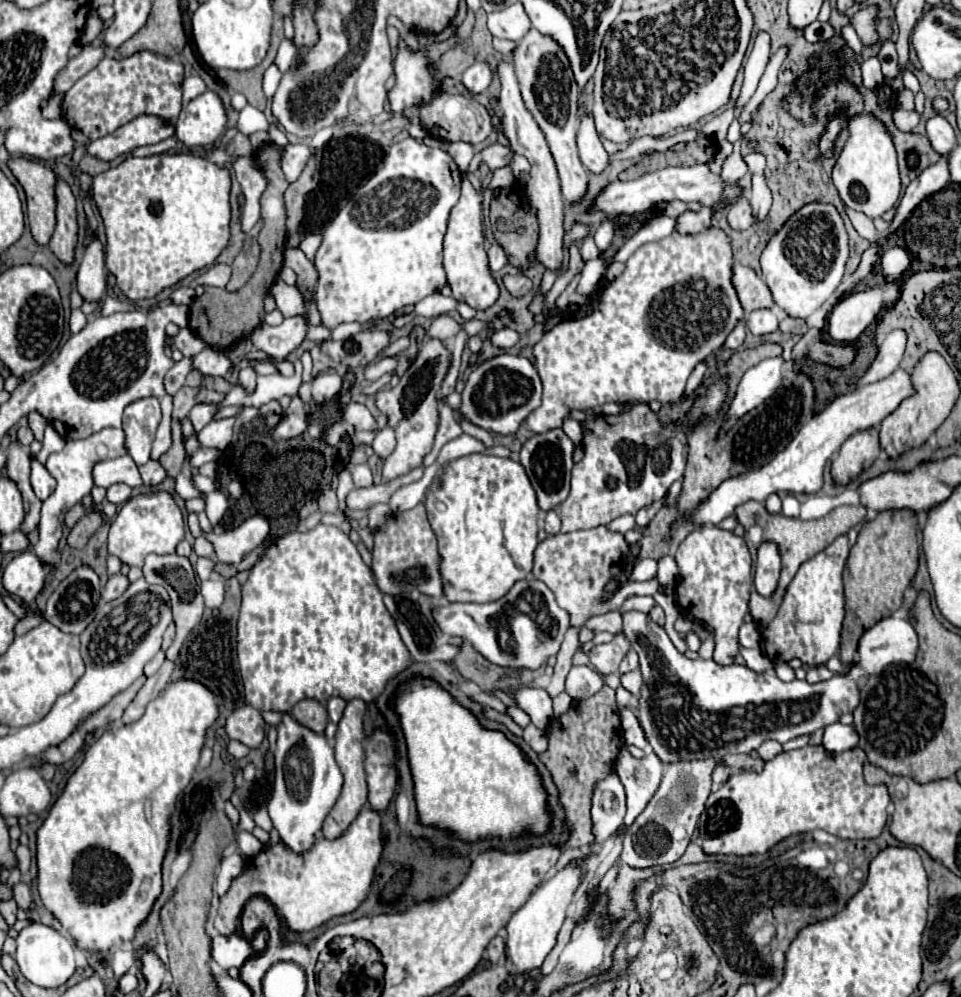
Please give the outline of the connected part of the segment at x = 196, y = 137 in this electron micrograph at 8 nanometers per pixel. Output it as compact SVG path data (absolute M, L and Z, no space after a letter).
M206 90L182 108L176 120L176 136L188 148L200 148L216 142L224 134L226 122L228 116L222 98L216 92Z

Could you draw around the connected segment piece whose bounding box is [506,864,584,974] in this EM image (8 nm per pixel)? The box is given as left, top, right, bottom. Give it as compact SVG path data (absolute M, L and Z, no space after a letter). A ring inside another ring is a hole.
M572 864L564 866L542 888L538 888L528 898L528 902L520 910L516 910L514 916L510 918L510 922L506 926L506 932L508 932L506 956L518 974L528 974L534 968L540 968L544 958L554 948L558 930L566 918L566 908L570 906L574 892L578 890L578 886L582 882L582 874L584 874L584 870L578 866L572 866Z

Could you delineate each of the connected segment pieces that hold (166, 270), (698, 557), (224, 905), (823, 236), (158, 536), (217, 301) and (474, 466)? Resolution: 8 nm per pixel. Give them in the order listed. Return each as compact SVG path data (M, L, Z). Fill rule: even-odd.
M152 154L146 158L126 158L122 160L118 166L98 174L94 178L92 184L92 194L94 194L94 202L98 206L98 212L104 220L104 228L106 228L106 268L110 272L114 272L116 276L116 284L118 288L124 292L126 298L130 300L146 300L146 298L156 298L162 290L172 288L174 284L178 284L180 280L184 280L186 276L190 276L196 270L208 268L216 262L216 258L220 256L220 252L226 248L228 240L230 240L230 220L232 220L232 208L230 208L230 188L232 188L232 178L230 172L226 168L220 168L216 164L212 164L210 160L196 156L196 154Z
M714 526L698 528L680 544L676 562L680 566L676 582L676 602L680 612L712 626L716 630L714 660L718 664L732 664L738 654L738 628L744 624L750 586L753 585L752 559L744 538Z
M364 808L342 838L334 842L318 840L310 854L290 854L282 842L264 846L258 856L248 860L242 876L236 878L230 890L220 898L218 914L214 918L216 930L222 936L234 934L244 904L254 896L264 896L294 934L310 932L336 916L354 912L370 890L374 868L382 854L380 832L380 814Z
M806 204L768 242L760 264L774 302L790 316L808 320L828 300L828 284L840 284L848 260L848 236L840 214L832 204Z
M150 492L130 498L116 514L108 534L108 552L128 566L142 566L148 554L172 554L184 538L184 516L170 492Z
M268 144L256 154L256 162L262 166L266 178L268 178L268 188L262 194L262 218L264 218L264 228L258 236L260 244L260 260L254 276L250 282L246 282L240 290L228 292L226 288L210 288L206 286L206 292L200 298L194 298L190 304L190 328L212 348L224 350L232 342L242 340L252 334L254 328L262 324L262 314L264 314L264 296L268 294L276 274L282 268L282 254L284 254L284 240L286 240L286 212L284 212L284 190L288 188L288 182L280 170L280 146ZM270 202L270 204L268 204Z
M474 452L446 464L432 480L424 506L438 538L440 574L444 578L444 598L448 602L494 602L532 572L532 552L538 544L538 502L536 492L520 462L492 454Z

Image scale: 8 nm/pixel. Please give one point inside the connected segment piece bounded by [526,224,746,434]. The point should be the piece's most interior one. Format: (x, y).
(675, 304)

